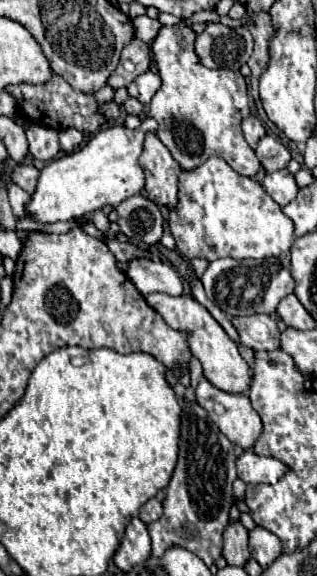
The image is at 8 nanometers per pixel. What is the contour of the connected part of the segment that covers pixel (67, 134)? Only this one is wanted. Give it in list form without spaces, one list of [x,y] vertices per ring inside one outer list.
[[[63,129],[59,133],[59,141],[61,141],[61,149],[63,151],[73,151],[75,147],[79,147],[79,143],[83,141],[83,135],[77,129]]]

